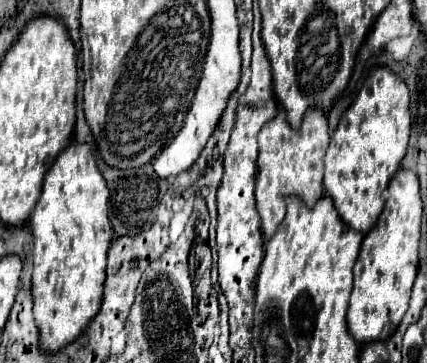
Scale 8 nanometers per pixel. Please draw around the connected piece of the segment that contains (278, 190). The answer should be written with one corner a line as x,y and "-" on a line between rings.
310,108
306,110
302,124
298,130
294,130
288,120
284,110
278,110
278,114
262,126
258,134
258,176
256,176
256,210
262,218
262,234
264,240
268,240
278,224
284,220
286,206
284,206
284,196
286,194
296,194
304,198
308,206
314,206
314,202
324,194
322,188
322,170
324,170
324,154
328,148
330,140
330,130
328,130
328,120
322,108

